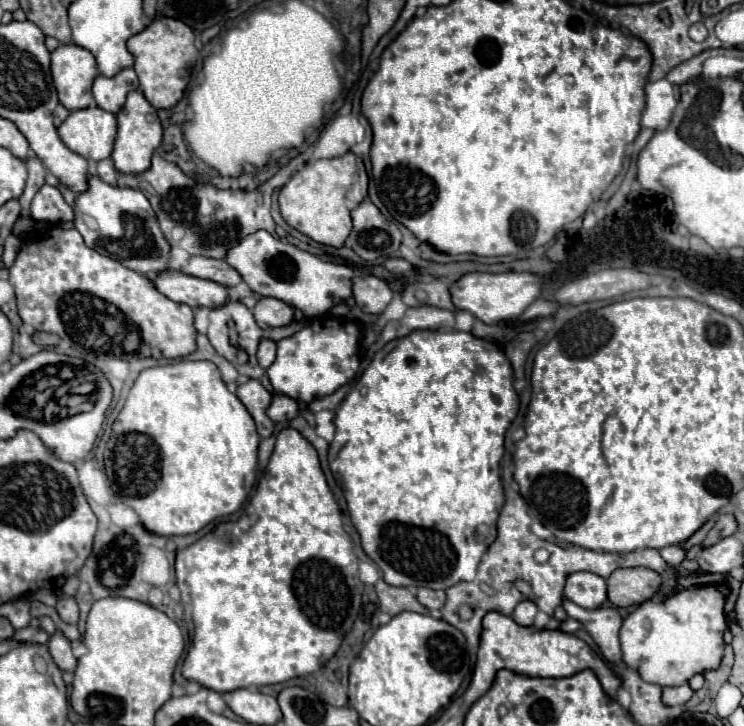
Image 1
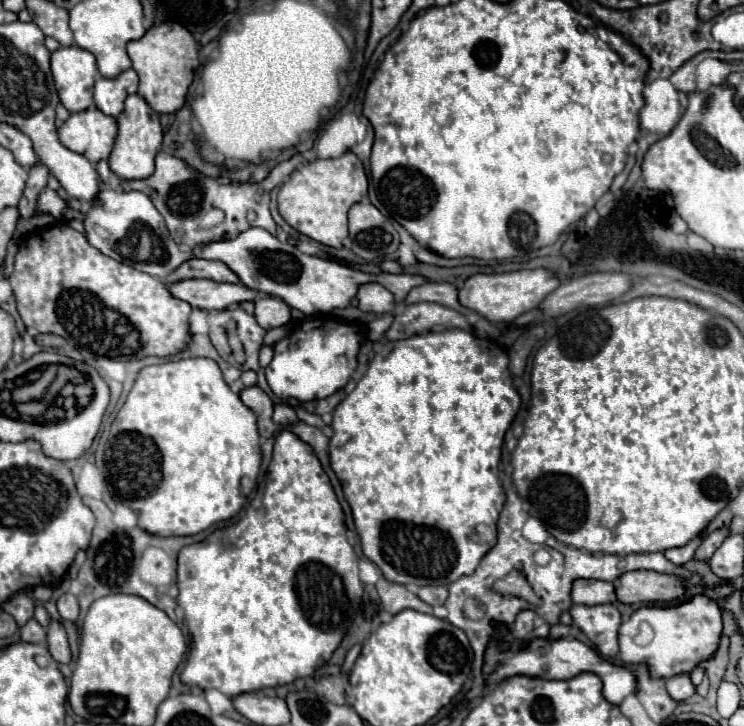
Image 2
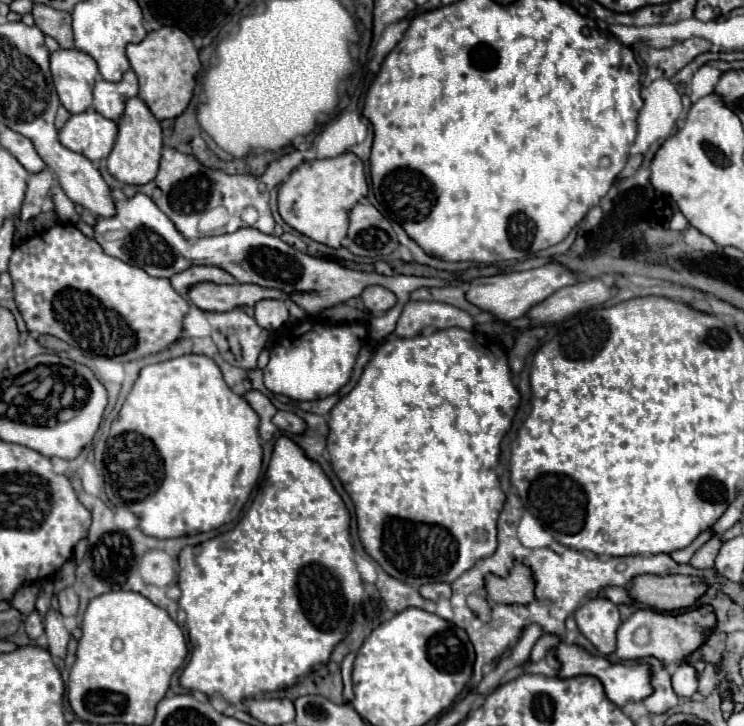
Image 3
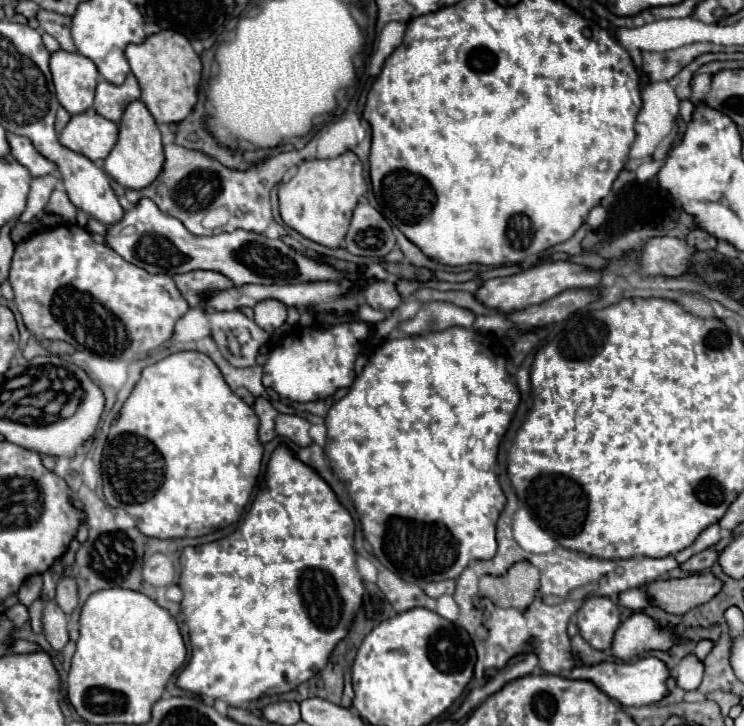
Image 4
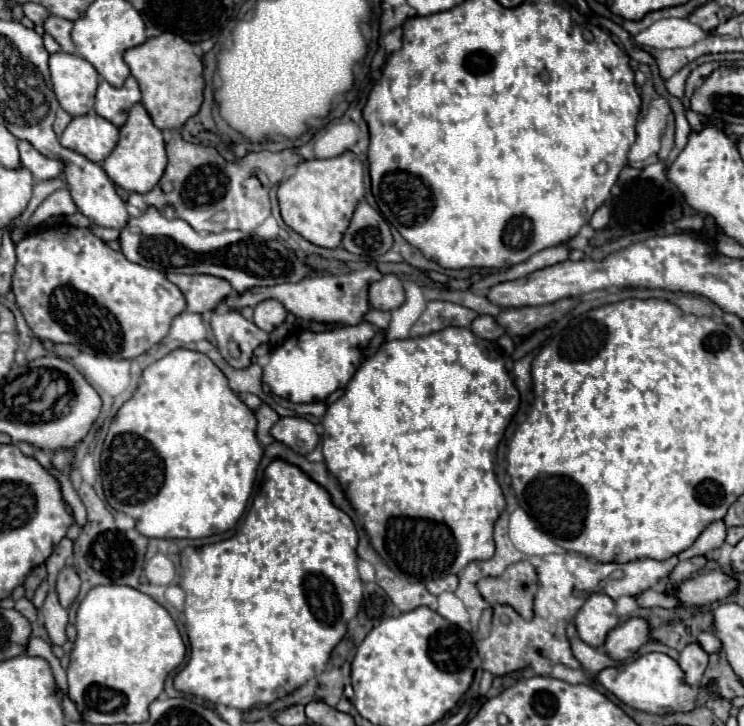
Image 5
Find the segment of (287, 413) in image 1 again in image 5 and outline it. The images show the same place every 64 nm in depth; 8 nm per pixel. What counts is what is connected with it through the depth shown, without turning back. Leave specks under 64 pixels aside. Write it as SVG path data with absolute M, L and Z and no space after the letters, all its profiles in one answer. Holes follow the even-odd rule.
M298 416L280 418L270 434L274 436L274 440L286 444L300 456L310 454L320 440L320 436L314 430L314 424L308 422L306 418L298 418Z

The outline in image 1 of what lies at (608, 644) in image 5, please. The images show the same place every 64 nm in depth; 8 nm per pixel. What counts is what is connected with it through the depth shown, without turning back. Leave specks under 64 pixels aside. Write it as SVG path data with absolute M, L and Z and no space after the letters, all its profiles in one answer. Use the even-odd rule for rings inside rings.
M704 586L696 590L680 590L666 602L654 602L646 600L640 604L634 612L628 614L620 628L620 644L622 644L622 660L640 672L640 676L646 682L658 684L658 686L680 686L686 684L694 674L702 674L708 668L716 668L720 664L724 654L724 630L726 614L724 614L724 602L726 602L728 588L726 586Z

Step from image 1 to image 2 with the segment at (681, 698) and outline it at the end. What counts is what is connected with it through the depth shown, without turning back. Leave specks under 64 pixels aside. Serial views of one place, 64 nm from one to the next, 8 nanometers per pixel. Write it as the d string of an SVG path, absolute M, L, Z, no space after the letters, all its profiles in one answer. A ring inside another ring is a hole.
M686 672L676 674L676 676L672 676L670 680L666 680L666 688L668 688L670 696L672 696L674 700L678 700L678 702L688 700L688 698L696 692L696 688L694 688L694 684L690 682L690 676L688 676Z

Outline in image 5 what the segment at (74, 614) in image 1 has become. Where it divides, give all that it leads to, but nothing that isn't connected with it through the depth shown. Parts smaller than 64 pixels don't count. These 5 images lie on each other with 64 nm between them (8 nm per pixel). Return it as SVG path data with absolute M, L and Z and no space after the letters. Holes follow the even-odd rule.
M64 566L56 578L56 592L58 592L60 604L64 604L64 608L68 608L72 604L72 600L78 596L78 588L80 588L80 578L78 578L74 566Z

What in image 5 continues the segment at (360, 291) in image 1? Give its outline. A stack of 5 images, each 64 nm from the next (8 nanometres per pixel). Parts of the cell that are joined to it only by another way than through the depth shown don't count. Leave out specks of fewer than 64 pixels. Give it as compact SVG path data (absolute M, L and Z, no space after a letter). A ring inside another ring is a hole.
M384 274L378 282L370 286L368 296L372 308L376 310L394 310L406 300L402 280L396 274Z

